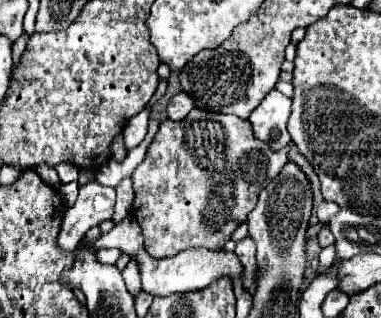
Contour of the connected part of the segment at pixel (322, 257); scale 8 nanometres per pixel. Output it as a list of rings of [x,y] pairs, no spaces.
[[[335,243],[321,250],[321,253],[319,255],[319,267],[316,271],[316,275],[323,274],[323,272],[327,271],[327,269],[332,265],[335,259],[335,253],[336,253]]]

